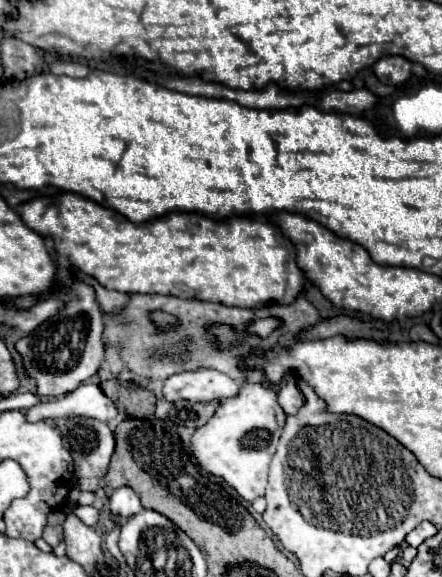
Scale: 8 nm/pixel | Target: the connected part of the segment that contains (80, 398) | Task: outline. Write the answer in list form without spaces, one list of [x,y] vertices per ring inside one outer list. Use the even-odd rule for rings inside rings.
[[[88,382],[78,386],[74,392],[66,394],[64,398],[40,400],[32,408],[28,408],[24,416],[28,422],[56,420],[70,416],[84,416],[84,418],[96,418],[100,422],[110,422],[118,418],[120,412],[96,382]]]

